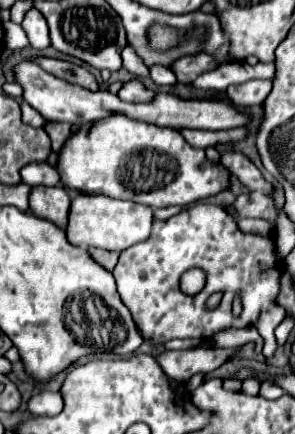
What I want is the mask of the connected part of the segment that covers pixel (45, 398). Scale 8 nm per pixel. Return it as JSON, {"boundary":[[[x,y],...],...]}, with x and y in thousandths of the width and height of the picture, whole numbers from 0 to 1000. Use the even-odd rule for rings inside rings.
{"boundary":[[[142,901],[95,924],[95,942],[108,956],[197,956],[210,947],[203,906]]]}

